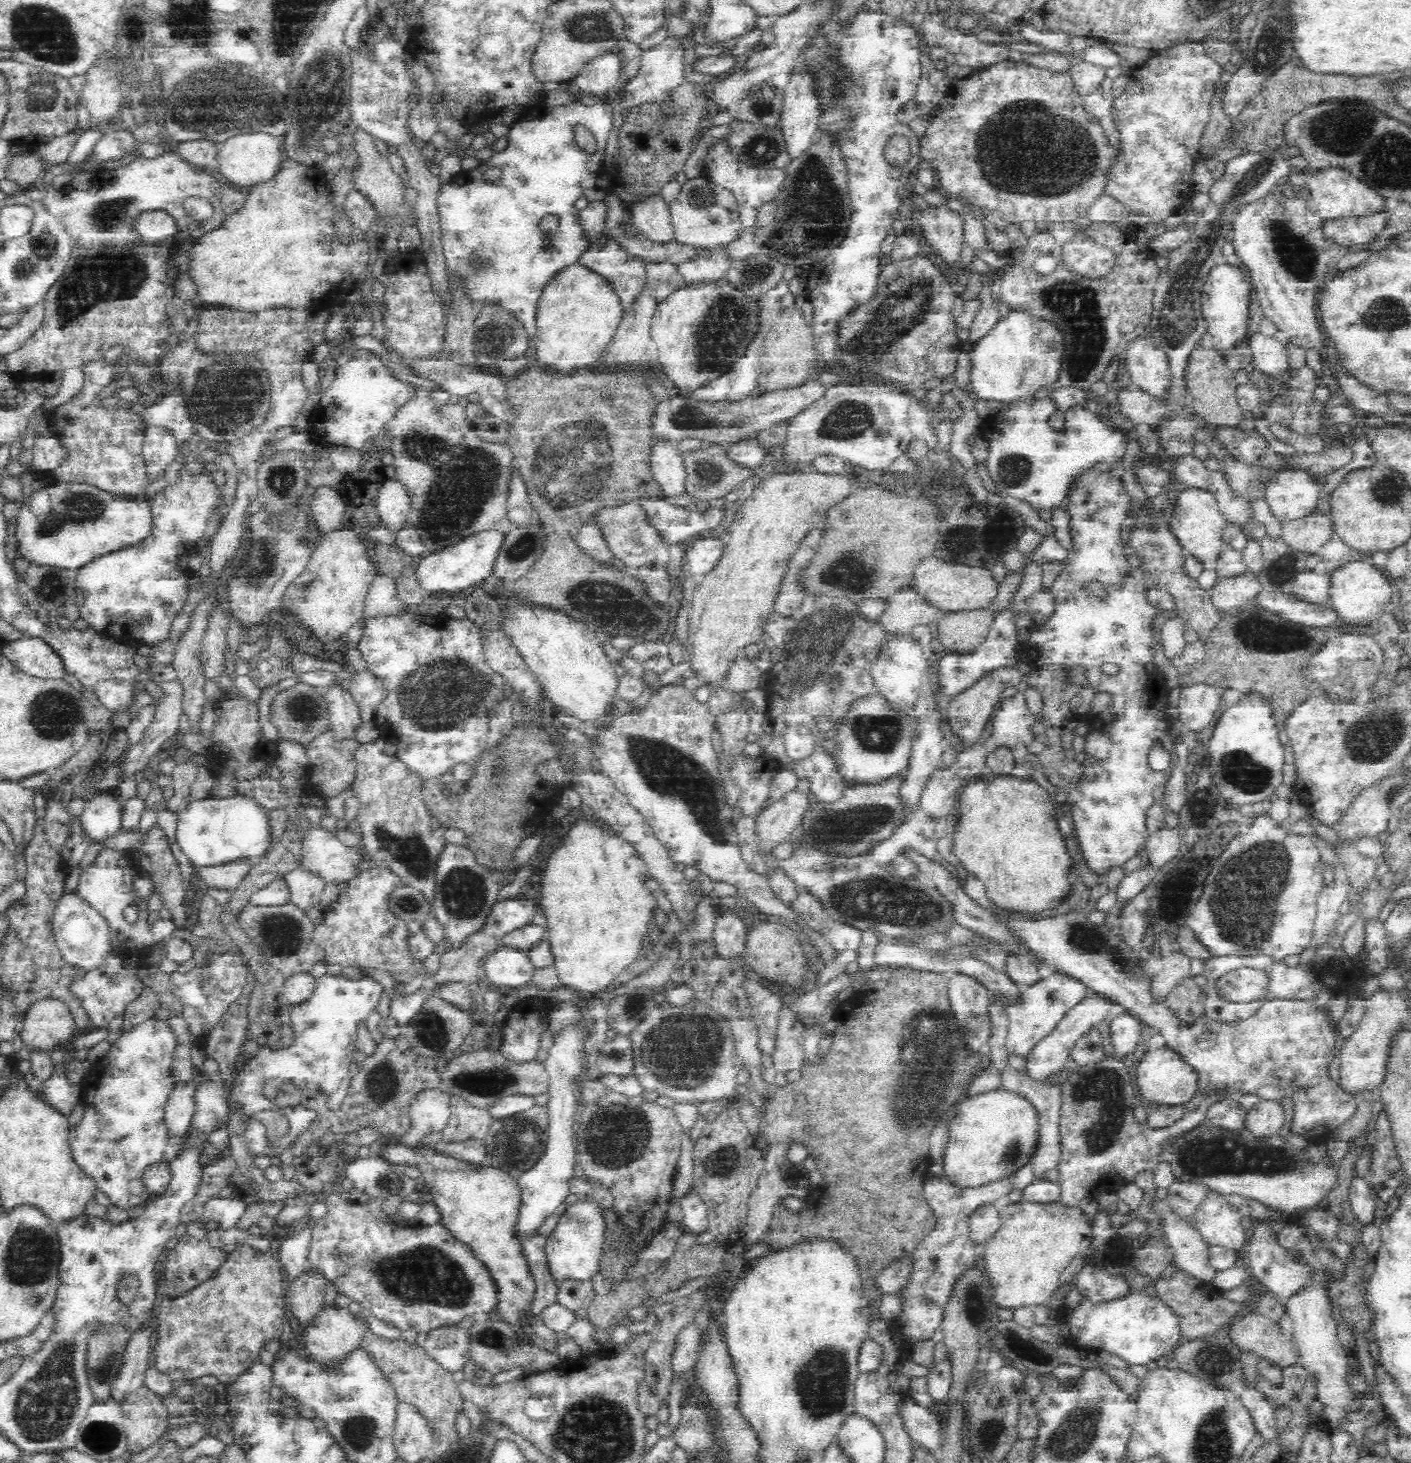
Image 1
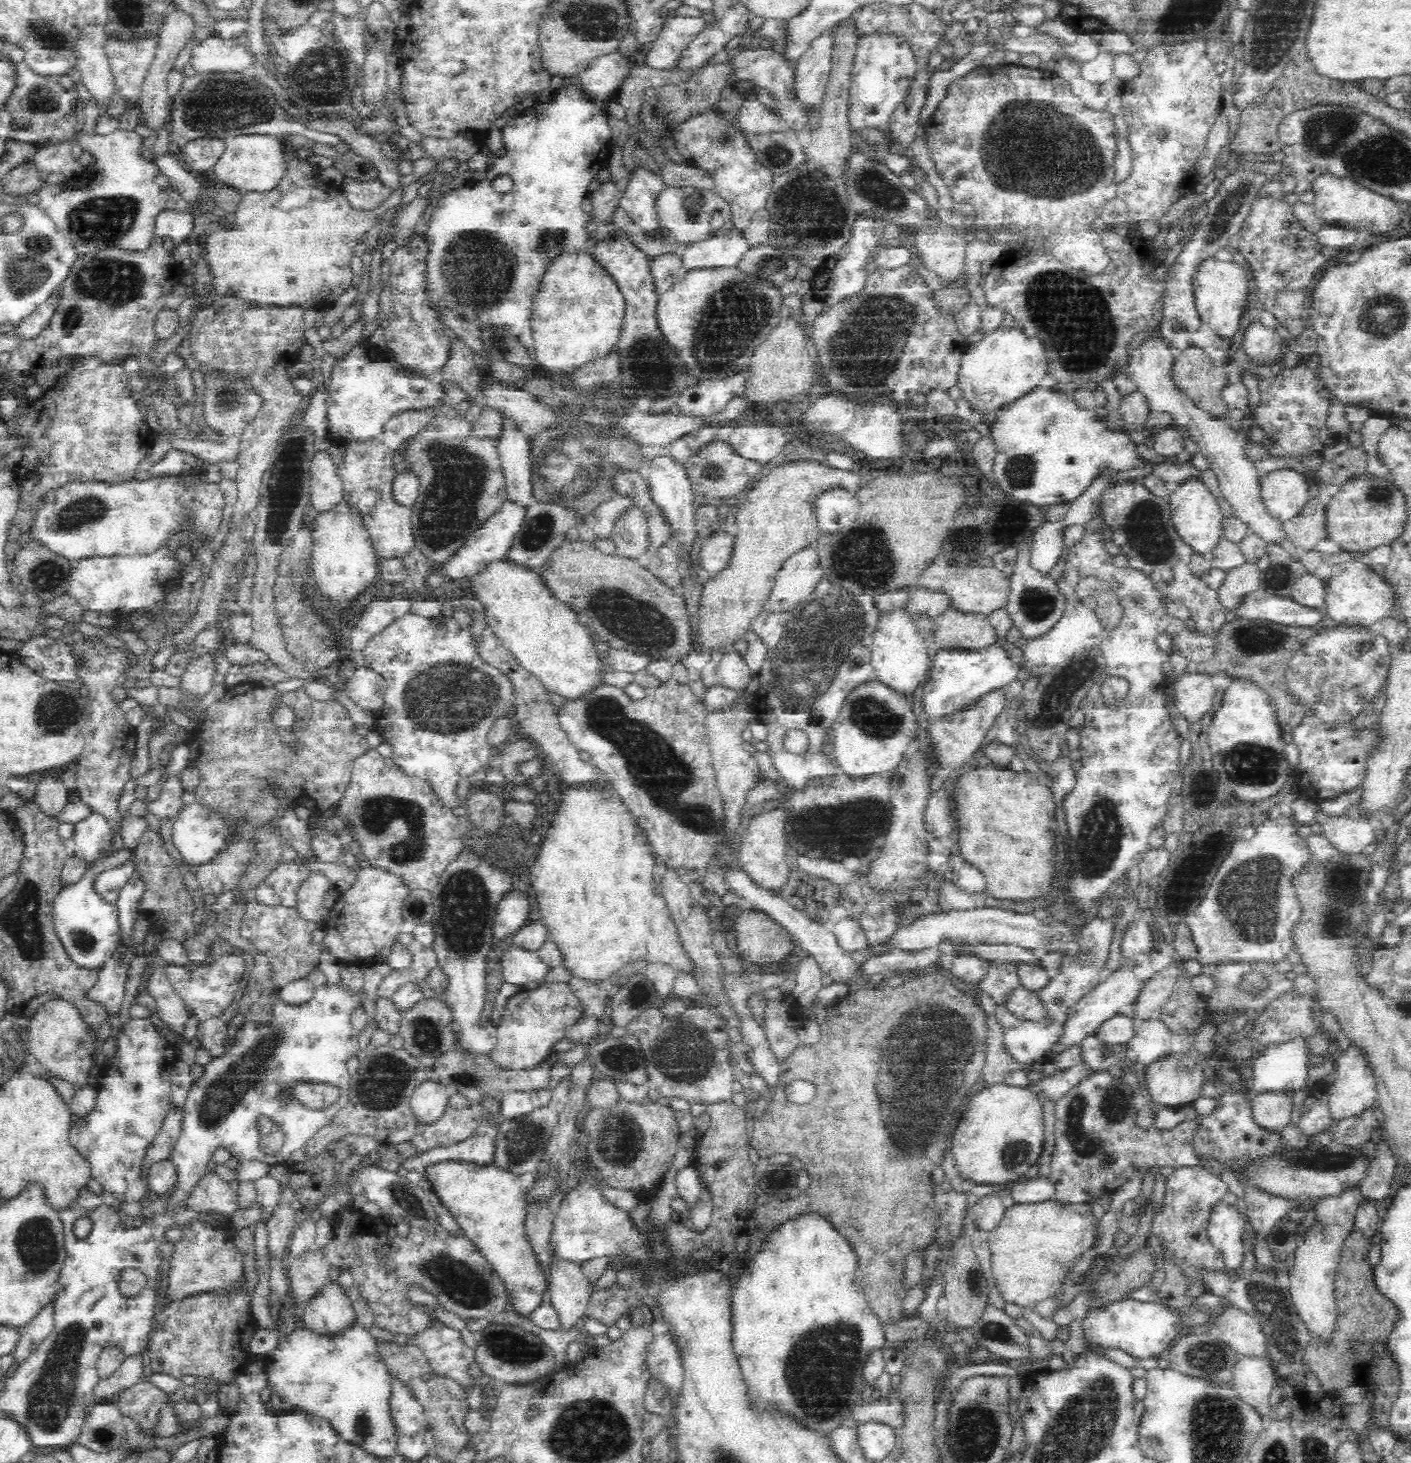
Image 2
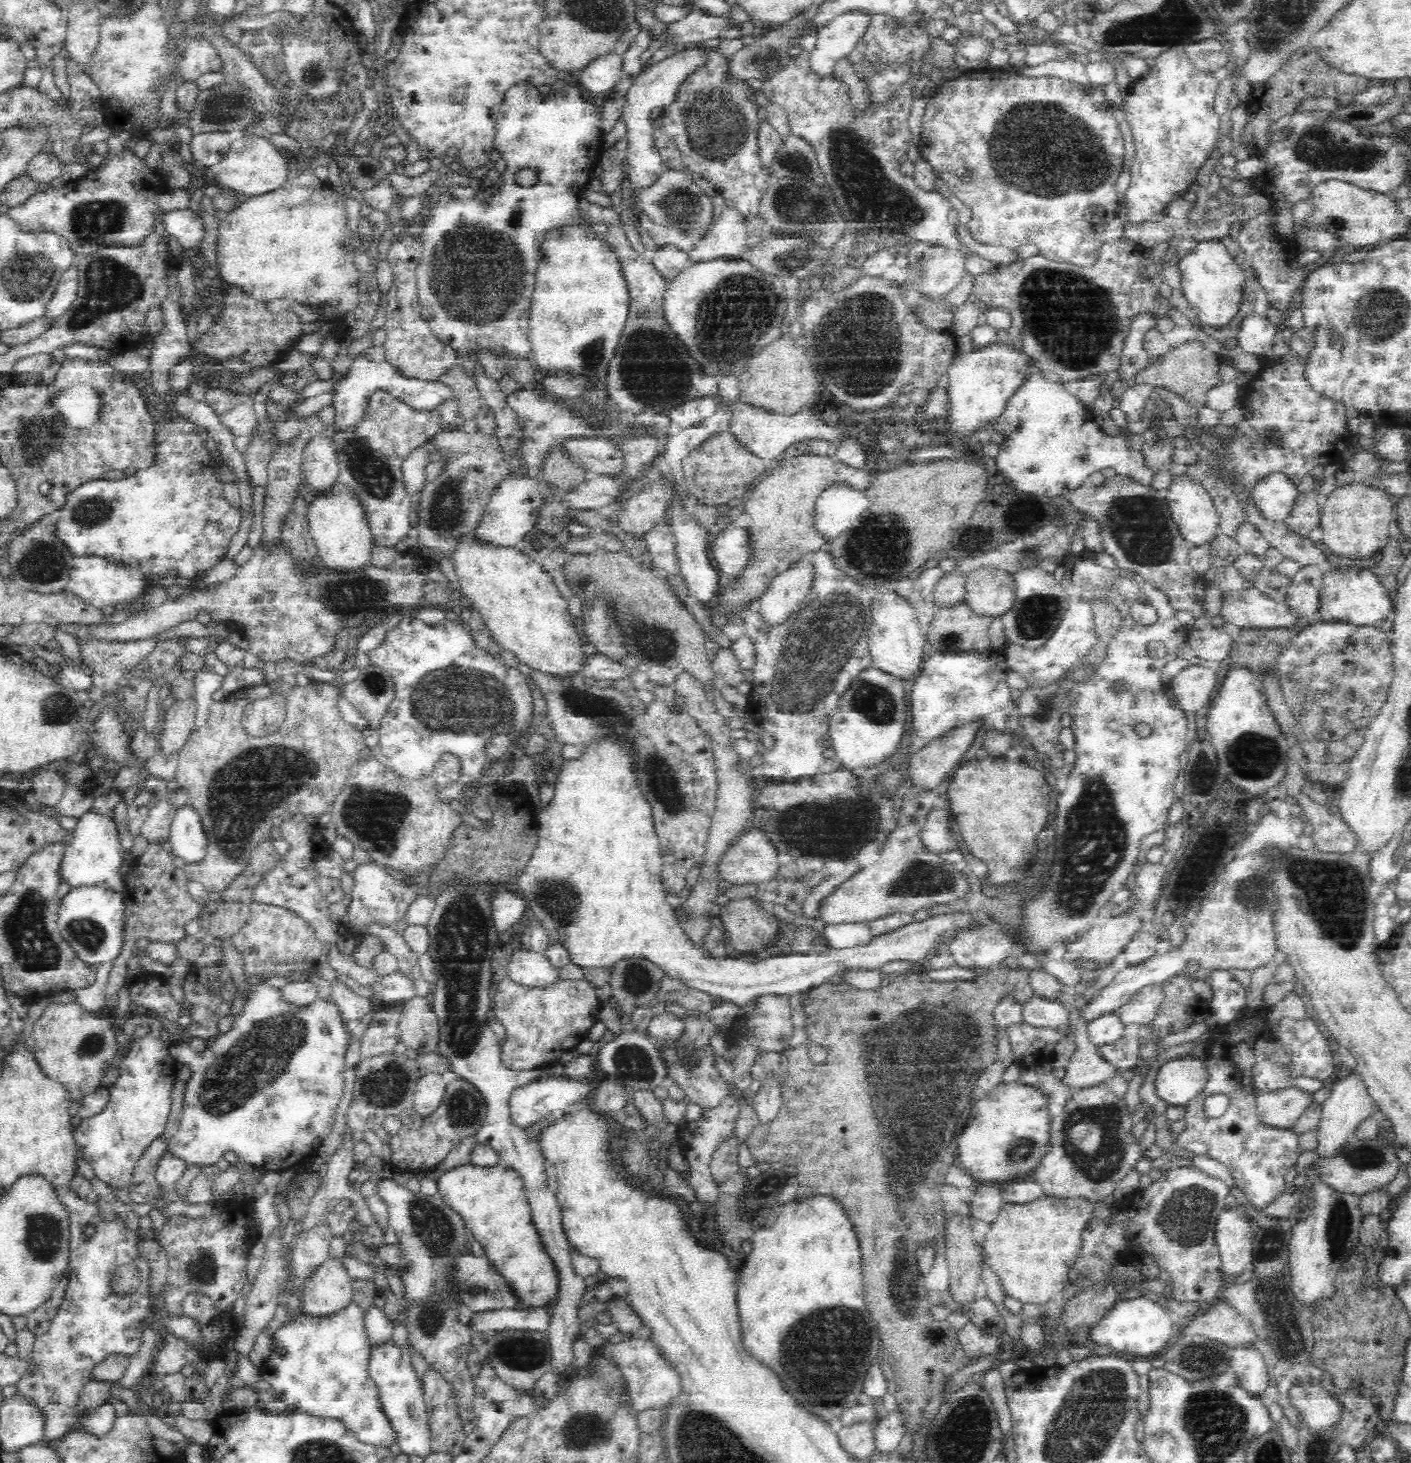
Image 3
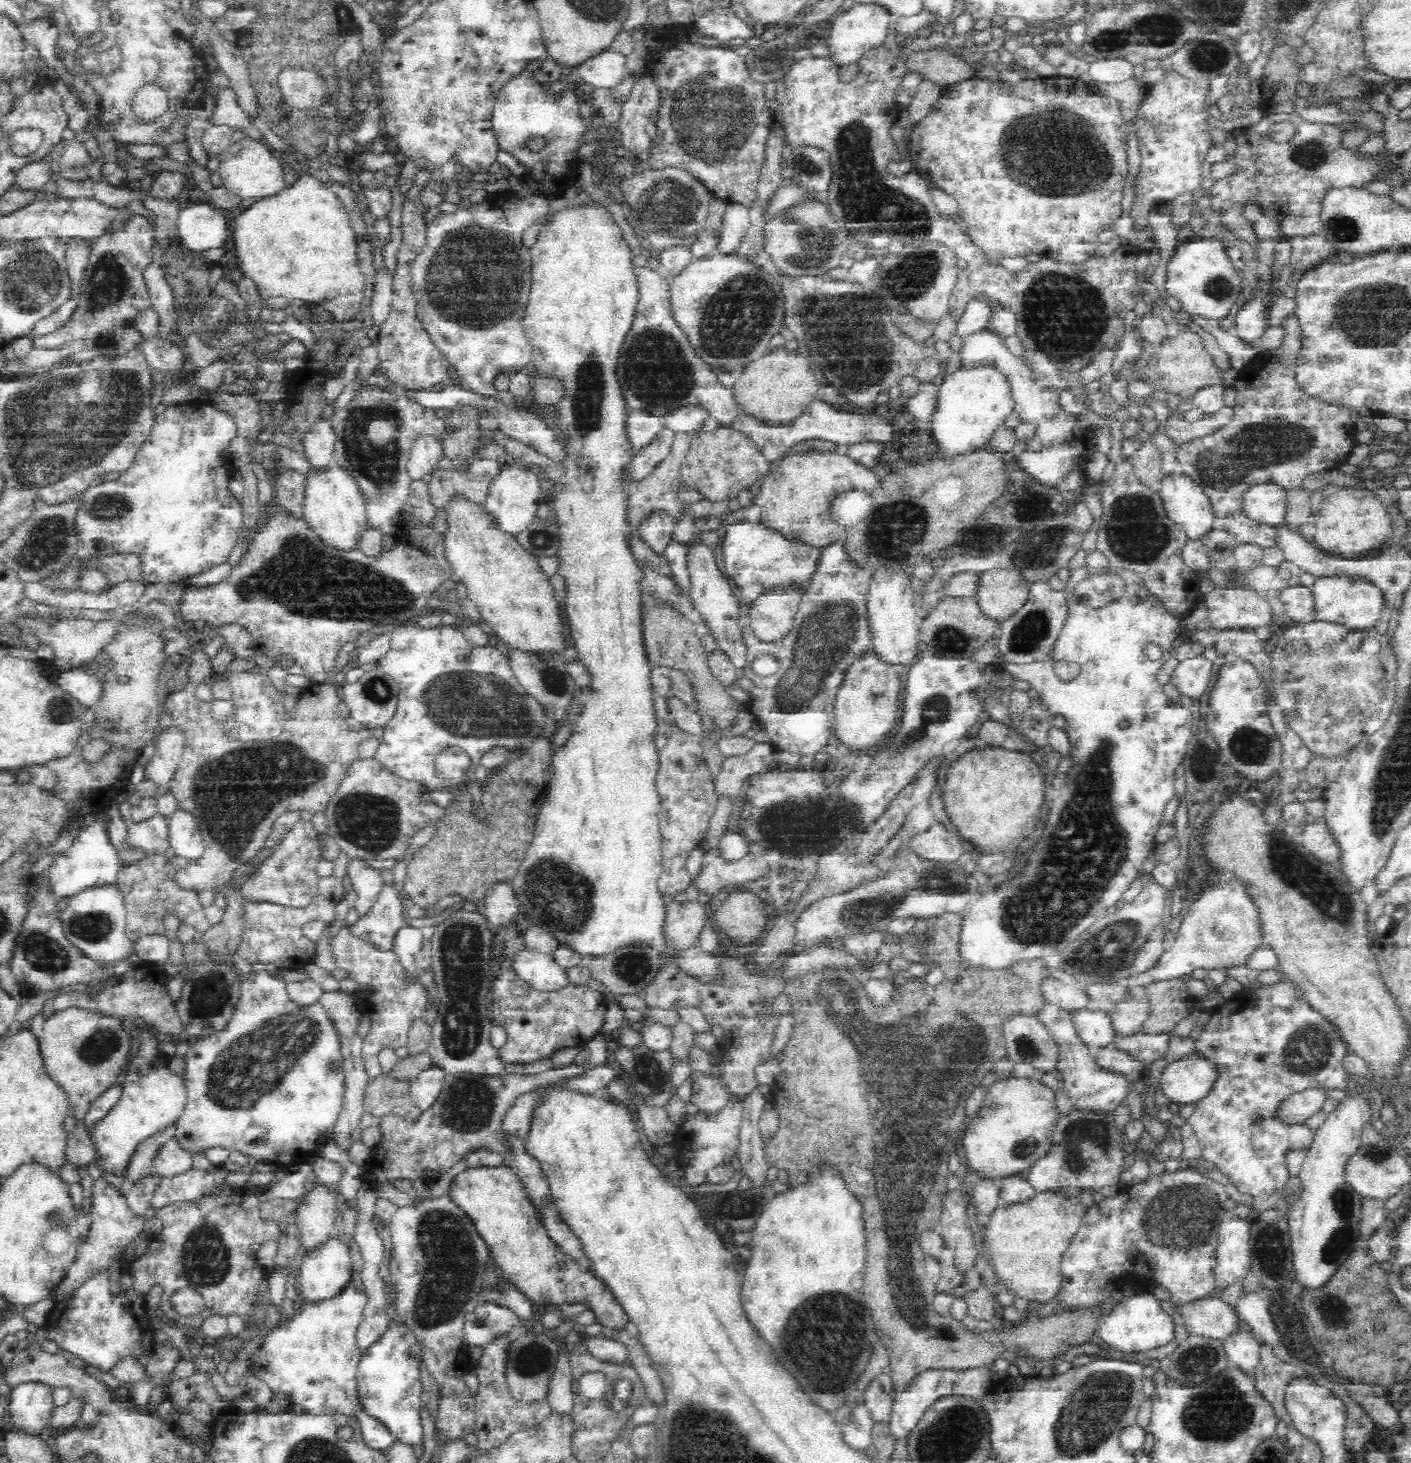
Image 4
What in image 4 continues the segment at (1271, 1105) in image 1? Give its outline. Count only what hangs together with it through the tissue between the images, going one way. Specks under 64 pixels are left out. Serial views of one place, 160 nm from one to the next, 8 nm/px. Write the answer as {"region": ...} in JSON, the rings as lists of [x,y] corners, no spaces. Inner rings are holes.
{"region":[[[1310,1088],[1282,1099],[1276,1108],[1276,1119],[1286,1125],[1304,1124],[1313,1115],[1321,1112],[1328,1099],[1325,1090]]]}

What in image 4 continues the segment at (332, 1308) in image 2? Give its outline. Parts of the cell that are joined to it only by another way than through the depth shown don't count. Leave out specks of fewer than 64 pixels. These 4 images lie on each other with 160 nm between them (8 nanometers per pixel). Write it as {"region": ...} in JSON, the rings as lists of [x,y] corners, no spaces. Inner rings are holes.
{"region":[[[334,1234],[328,1242],[324,1242],[314,1252],[305,1254],[300,1264],[300,1278],[296,1292],[300,1296],[300,1303],[316,1304],[324,1300],[332,1300],[340,1296],[352,1281],[352,1263],[350,1248]]]}

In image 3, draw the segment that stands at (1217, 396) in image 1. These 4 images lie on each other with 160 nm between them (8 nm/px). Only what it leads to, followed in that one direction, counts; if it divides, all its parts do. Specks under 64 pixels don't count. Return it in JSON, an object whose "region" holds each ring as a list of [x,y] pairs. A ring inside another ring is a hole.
{"region":[[[1190,340],[1176,346],[1176,348],[1172,348],[1154,366],[1145,368],[1136,374],[1136,378],[1134,378],[1132,383],[1114,382],[1108,389],[1117,402],[1121,398],[1122,393],[1131,386],[1135,384],[1150,384],[1172,391],[1197,407],[1205,406],[1208,392],[1220,384],[1220,366],[1219,356],[1216,353],[1206,349],[1204,344],[1198,340]]]}

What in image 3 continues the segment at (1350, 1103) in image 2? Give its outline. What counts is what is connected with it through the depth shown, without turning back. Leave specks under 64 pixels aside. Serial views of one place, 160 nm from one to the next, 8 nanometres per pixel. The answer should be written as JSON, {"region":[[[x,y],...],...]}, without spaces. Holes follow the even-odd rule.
{"region":[[[1355,1070],[1337,1076],[1332,1092],[1328,1099],[1322,1103],[1322,1119],[1318,1124],[1318,1142],[1316,1154],[1322,1157],[1331,1157],[1341,1146],[1352,1142],[1353,1132],[1358,1130],[1358,1126],[1374,1114],[1376,1104],[1368,1093],[1367,1085],[1363,1082],[1363,1077]]]}

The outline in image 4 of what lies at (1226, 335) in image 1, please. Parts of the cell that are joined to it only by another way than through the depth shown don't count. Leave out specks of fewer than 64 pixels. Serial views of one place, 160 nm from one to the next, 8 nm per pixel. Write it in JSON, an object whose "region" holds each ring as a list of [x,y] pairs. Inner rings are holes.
{"region":[[[1220,237],[1189,239],[1178,246],[1166,268],[1166,290],[1169,296],[1176,298],[1182,310],[1190,315],[1222,320],[1236,306],[1241,293],[1242,272],[1226,255],[1227,248]],[[1250,299],[1239,306],[1233,323],[1237,337],[1246,344],[1253,345],[1269,327],[1268,316],[1268,309],[1262,300]]]}

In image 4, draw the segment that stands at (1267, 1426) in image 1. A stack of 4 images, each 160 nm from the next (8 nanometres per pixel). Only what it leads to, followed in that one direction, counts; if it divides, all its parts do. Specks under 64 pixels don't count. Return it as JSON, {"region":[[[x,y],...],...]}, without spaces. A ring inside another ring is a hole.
{"region":[[[1243,1324],[1236,1334],[1224,1340],[1229,1366],[1241,1370],[1254,1379],[1254,1372],[1260,1362],[1261,1342]]]}

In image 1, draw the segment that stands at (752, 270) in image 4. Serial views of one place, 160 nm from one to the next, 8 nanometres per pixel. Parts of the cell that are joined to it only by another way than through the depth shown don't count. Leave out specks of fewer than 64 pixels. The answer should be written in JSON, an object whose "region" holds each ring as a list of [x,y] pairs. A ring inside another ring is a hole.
{"region":[[[669,262],[647,263],[645,268],[645,290],[652,295],[658,306],[651,318],[651,340],[656,344],[658,362],[664,376],[678,388],[682,395],[688,395],[703,388],[717,376],[728,372],[729,366],[740,359],[746,348],[744,340],[752,338],[757,325],[756,299],[744,296],[737,288],[730,286],[725,278],[710,284],[685,286],[678,274],[677,266]]]}

